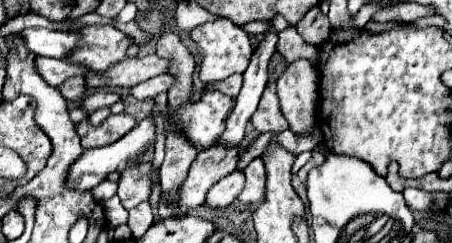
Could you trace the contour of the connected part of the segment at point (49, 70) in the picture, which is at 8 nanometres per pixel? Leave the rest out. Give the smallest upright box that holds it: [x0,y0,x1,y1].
[35,56,89,86]

